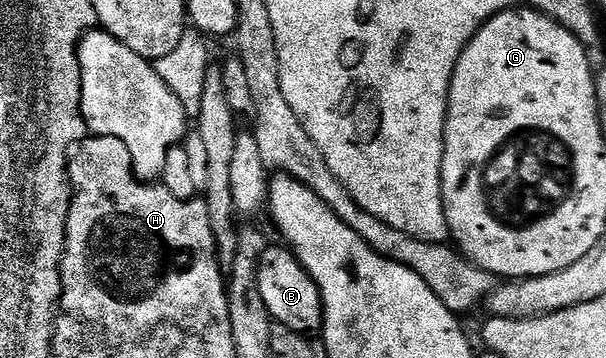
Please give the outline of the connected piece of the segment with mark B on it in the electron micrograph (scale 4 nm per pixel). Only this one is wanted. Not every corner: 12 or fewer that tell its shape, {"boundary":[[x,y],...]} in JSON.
{"boundary":[[270,244],[259,295],[276,324],[322,332],[315,279],[292,249]]}

